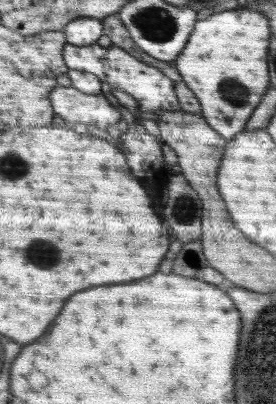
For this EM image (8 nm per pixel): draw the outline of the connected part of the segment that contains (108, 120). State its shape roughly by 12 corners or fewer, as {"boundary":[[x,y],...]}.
{"boundary":[[59,85],[52,109],[70,126],[107,130],[122,119],[105,95]]}

